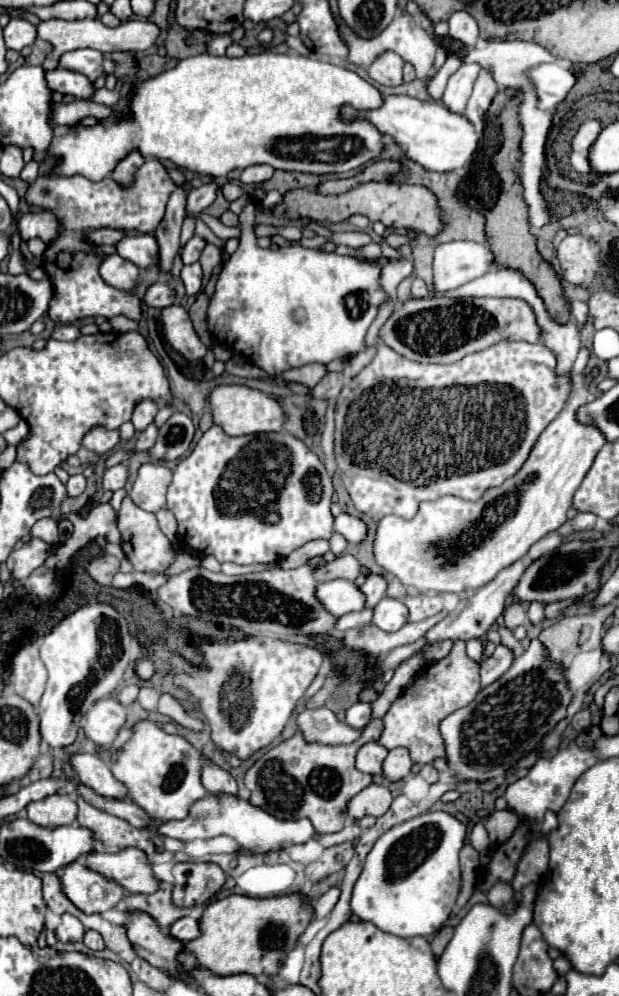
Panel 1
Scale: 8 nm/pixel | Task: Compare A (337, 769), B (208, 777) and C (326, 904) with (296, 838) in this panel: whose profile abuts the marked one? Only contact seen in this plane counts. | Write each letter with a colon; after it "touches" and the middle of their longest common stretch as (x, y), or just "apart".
A: touches (281, 818)
B: touches (223, 793)
C: apart

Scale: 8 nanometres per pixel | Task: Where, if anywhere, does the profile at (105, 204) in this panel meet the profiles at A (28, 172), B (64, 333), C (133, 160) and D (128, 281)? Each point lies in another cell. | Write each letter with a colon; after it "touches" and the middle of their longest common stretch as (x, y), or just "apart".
A: touches (38, 173)
B: touches (64, 323)
C: touches (134, 177)
D: touches (106, 282)

